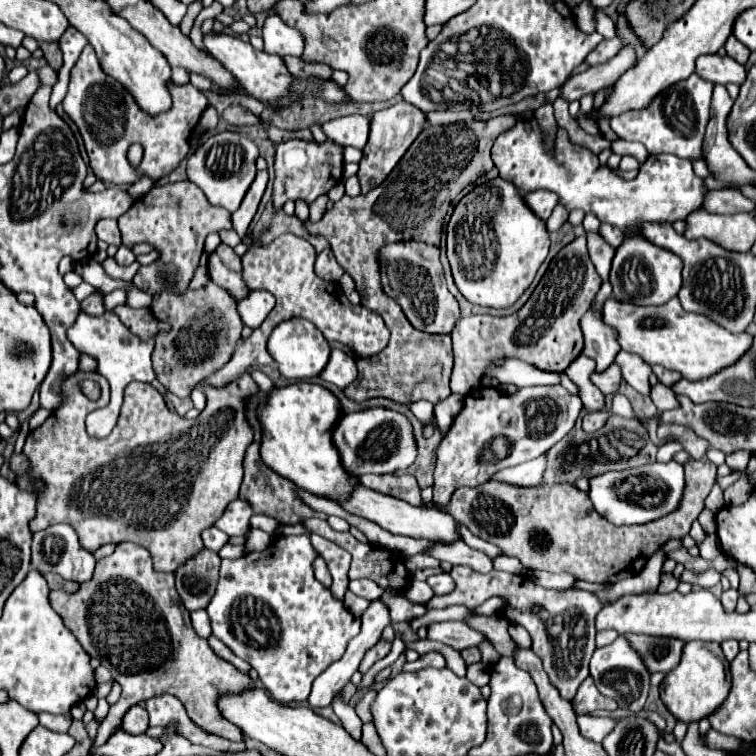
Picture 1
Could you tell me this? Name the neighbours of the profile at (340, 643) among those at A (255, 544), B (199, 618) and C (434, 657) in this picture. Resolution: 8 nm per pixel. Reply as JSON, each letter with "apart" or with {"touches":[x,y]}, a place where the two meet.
{"A":{"touches":[261,550]},"B":{"touches":[208,620]},"C":"apart"}

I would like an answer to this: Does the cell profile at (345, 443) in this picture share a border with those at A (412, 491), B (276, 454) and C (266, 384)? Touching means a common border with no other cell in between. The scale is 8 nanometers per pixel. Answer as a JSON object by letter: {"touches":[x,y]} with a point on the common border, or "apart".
{"A":{"touches":[380,473]},"B":{"touches":[339,452]},"C":"apart"}

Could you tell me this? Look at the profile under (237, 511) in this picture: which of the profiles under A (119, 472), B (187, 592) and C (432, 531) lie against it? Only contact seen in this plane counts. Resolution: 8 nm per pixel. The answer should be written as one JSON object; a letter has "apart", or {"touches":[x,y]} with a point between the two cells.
{"A":{"touches":[224,510]},"B":"apart","C":"apart"}

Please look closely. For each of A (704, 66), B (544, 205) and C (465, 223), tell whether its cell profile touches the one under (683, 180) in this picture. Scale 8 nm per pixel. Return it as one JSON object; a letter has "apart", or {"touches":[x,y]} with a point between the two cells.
{"A":"apart","B":{"touches":[546,190]},"C":{"touches":[511,183]}}

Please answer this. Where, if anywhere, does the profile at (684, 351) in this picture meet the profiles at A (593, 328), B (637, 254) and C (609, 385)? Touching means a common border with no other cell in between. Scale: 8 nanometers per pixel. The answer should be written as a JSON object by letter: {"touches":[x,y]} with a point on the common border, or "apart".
{"A":{"touches":[614,328]},"B":{"touches":[641,305]},"C":"apart"}

